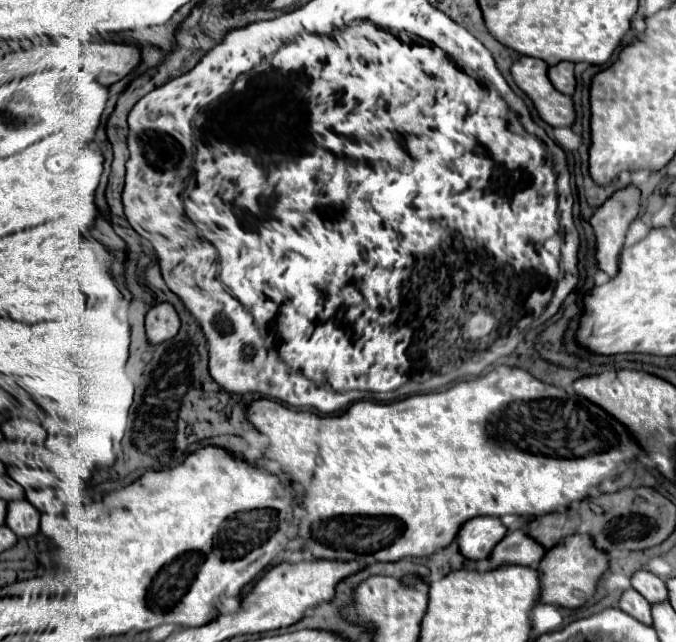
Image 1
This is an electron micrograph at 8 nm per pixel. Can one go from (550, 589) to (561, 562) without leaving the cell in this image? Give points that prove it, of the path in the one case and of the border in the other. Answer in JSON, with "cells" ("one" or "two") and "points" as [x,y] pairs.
{"cells":"one","points":[[550,574]]}

